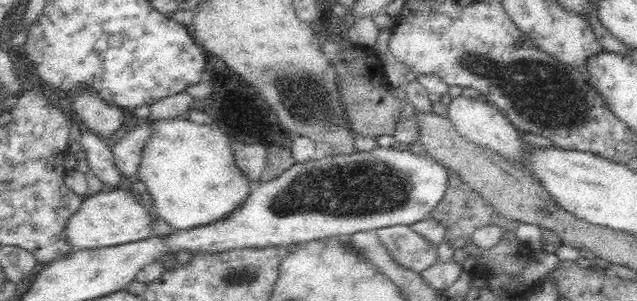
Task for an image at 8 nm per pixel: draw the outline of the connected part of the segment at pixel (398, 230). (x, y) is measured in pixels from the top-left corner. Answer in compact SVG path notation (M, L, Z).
M397 224L377 228L377 236L389 256L401 268L421 273L437 263L438 246L410 226Z

